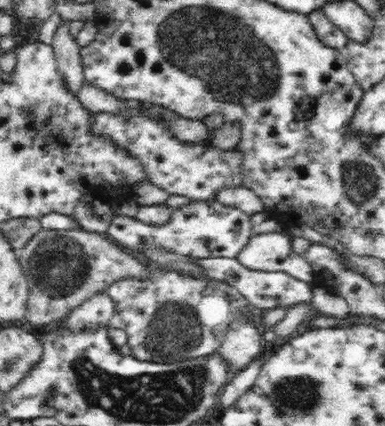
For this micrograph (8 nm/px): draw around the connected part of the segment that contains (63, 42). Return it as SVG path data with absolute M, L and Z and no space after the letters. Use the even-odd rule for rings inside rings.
M73 21L62 25L52 41L58 74L62 77L63 87L68 94L77 97L85 87L83 67L80 60L80 47L76 37L83 30L84 21Z

